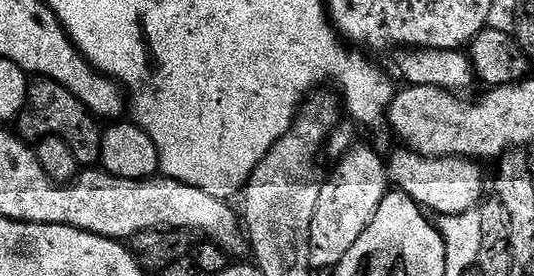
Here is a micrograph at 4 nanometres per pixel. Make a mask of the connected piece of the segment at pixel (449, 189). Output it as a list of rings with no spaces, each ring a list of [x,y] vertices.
[[[401,148],[389,162],[389,170],[397,181],[394,183],[402,192],[437,216],[467,213],[480,207],[486,191],[485,178],[477,166],[480,165],[471,158],[429,158],[408,148]]]

